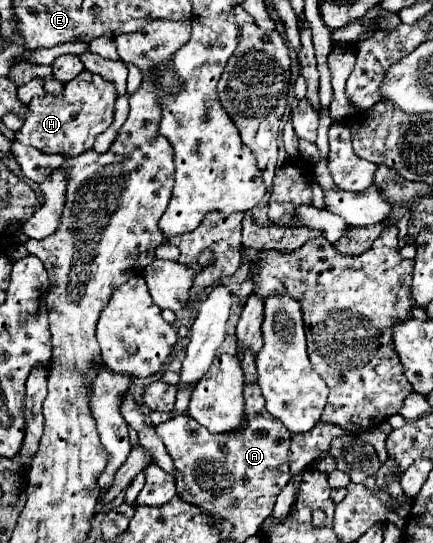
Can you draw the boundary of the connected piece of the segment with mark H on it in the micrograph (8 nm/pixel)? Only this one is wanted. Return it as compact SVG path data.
M88 70L80 72L72 82L64 84L60 96L40 96L30 104L30 116L24 120L24 126L16 132L16 140L34 146L48 154L76 156L86 148L92 148L94 138L112 124L114 116L114 88L110 82Z

